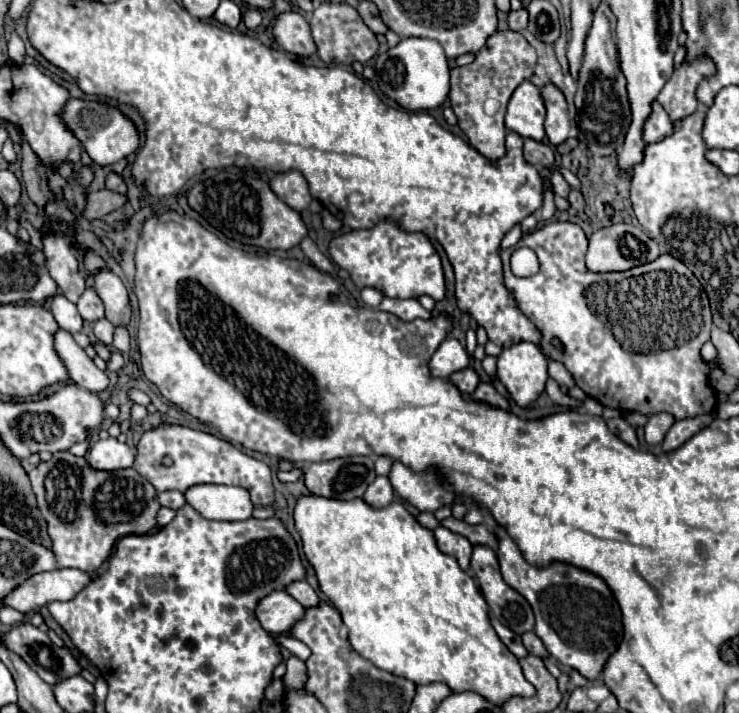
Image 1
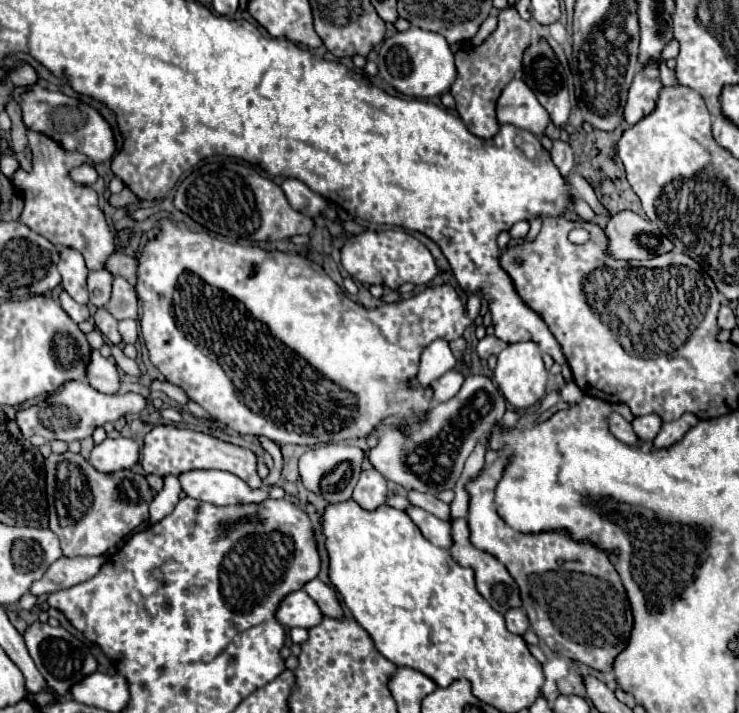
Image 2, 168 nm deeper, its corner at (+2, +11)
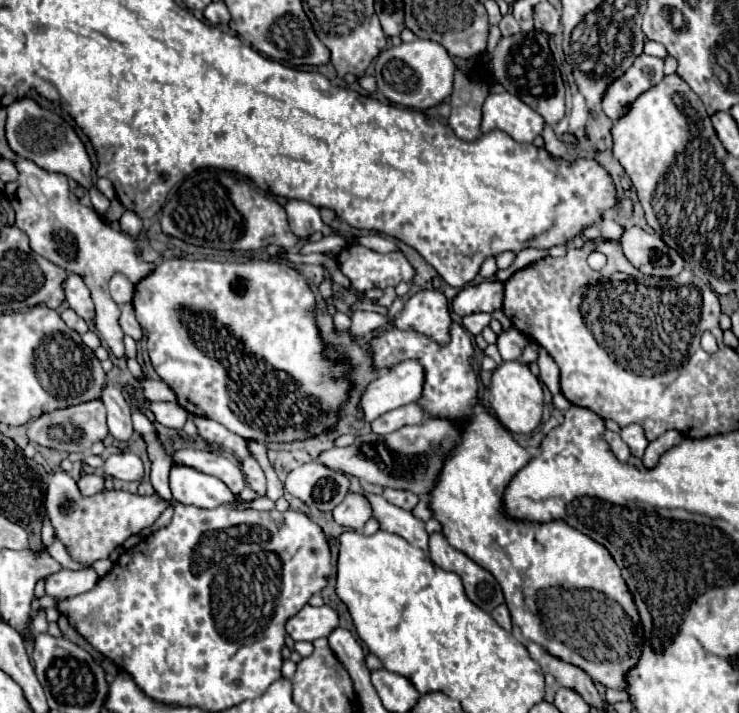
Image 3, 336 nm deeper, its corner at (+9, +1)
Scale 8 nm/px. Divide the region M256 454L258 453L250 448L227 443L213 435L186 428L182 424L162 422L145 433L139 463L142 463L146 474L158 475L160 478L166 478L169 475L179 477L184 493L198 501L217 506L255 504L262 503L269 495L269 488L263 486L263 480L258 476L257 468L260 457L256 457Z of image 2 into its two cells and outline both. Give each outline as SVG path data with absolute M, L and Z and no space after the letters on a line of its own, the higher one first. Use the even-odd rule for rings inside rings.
M162 422L145 433L139 463L142 463L146 474L158 475L160 478L166 478L169 475L179 477L182 473L199 469L227 471L241 477L249 487L259 489L264 486L263 480L258 476L260 457L256 457L256 454L258 453L250 448L227 443L213 435L186 428L182 424Z
M192 470L179 476L180 486L188 497L211 505L227 506L262 503L269 488L253 489L241 477L220 470Z

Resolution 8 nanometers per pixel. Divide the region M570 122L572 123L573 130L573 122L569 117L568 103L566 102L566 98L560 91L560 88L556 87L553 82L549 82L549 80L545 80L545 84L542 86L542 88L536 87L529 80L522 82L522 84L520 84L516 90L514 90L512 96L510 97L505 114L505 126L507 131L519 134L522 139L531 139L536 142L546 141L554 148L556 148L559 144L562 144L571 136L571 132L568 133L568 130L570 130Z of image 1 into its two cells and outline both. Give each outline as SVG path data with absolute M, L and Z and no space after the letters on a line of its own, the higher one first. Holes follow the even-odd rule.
M525 80L514 90L505 114L507 131L519 134L522 139L545 142L545 115L539 88Z
M545 80L544 86L539 88L539 95L541 95L544 107L546 107L544 123L546 142L556 148L571 136L571 132L568 133L568 130L570 130L570 122L572 123L573 130L573 122L569 117L568 103L560 88L556 87L553 82L549 82L549 80Z

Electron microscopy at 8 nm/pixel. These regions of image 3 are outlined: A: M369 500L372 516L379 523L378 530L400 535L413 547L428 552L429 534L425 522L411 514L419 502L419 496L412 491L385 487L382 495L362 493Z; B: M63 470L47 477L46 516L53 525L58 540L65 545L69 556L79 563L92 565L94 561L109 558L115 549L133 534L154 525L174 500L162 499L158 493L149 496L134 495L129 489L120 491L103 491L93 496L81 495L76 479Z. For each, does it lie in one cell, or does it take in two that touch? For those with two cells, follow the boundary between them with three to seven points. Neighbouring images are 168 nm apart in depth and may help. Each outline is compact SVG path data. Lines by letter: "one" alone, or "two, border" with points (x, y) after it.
A: two, border (381, 496), (393, 504), (410, 511)
B: one

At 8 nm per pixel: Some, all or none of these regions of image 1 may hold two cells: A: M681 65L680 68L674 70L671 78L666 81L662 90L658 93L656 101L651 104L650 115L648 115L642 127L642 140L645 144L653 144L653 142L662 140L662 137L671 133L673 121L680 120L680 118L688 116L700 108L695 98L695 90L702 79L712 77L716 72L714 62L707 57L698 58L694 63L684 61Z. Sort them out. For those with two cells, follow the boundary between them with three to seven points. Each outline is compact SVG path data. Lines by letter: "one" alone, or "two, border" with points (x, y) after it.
A: two, border (656, 101), (665, 111), (672, 121)

